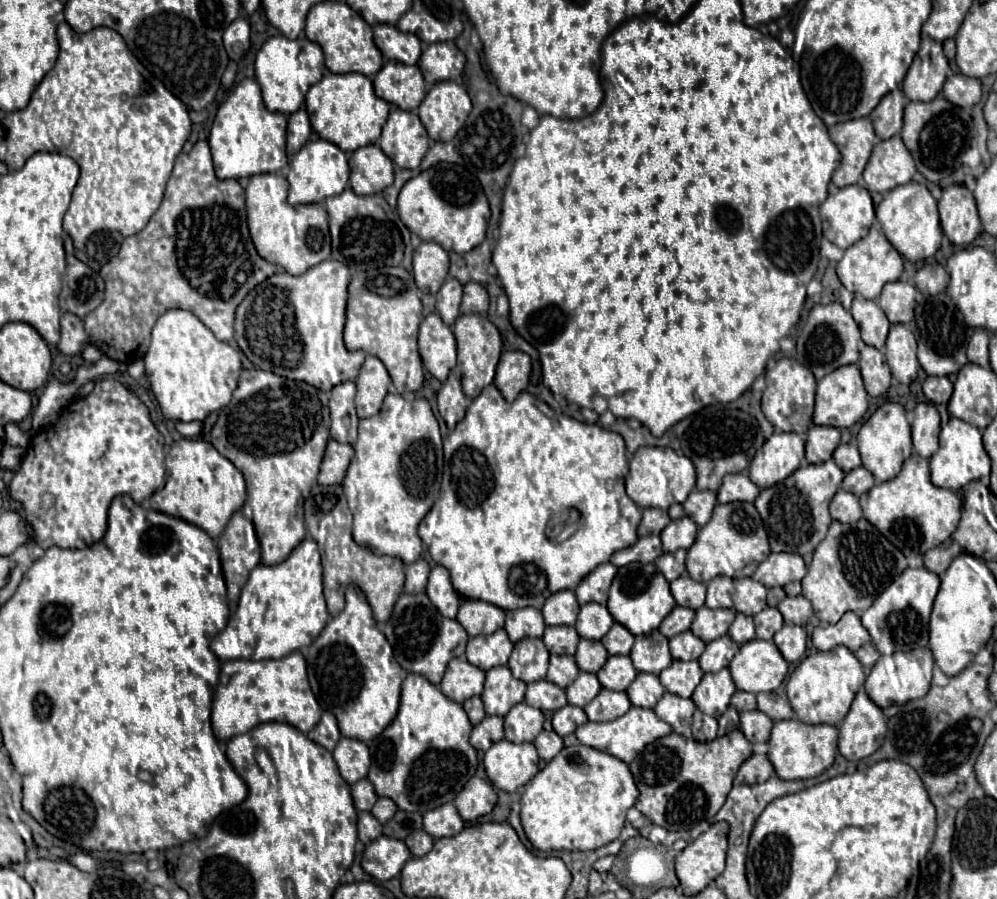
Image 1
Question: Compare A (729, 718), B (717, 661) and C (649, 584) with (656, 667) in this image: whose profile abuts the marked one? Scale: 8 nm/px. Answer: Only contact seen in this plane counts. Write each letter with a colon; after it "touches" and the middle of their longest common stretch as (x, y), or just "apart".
A: apart
B: apart
C: touches (648, 633)

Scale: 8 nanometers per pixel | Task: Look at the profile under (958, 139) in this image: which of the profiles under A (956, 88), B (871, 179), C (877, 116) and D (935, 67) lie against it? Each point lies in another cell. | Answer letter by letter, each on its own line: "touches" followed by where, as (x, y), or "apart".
A: touches (948, 99)
B: touches (909, 152)
C: touches (903, 116)
D: touches (925, 101)

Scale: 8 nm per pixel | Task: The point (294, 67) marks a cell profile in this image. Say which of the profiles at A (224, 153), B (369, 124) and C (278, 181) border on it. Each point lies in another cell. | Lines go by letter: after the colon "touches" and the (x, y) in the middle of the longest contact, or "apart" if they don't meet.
A: touches (263, 100)
B: touches (311, 86)
C: apart

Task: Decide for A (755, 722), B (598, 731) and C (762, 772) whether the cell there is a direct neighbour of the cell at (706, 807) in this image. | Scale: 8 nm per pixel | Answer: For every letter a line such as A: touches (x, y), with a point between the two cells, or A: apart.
A: touches (746, 737)
B: touches (648, 745)
C: touches (741, 764)

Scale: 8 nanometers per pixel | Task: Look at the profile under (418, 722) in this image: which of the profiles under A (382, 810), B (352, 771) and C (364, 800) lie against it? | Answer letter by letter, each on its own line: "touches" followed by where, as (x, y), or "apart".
A: touches (391, 799)
B: touches (369, 758)
C: touches (372, 786)

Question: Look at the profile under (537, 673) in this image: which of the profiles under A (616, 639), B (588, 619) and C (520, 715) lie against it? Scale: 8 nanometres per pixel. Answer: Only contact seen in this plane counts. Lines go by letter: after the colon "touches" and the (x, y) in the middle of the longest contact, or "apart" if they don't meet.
A: apart
B: apart
C: apart

